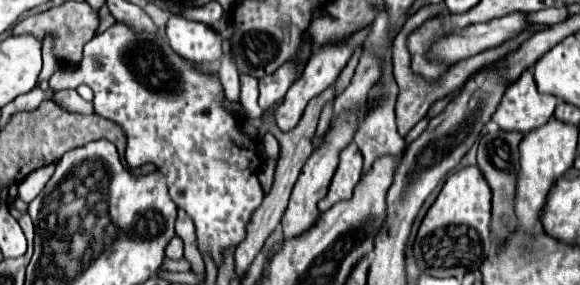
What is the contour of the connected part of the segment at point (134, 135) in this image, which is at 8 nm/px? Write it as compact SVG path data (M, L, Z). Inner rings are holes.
M115 22L103 34L85 44L81 66L75 72L59 70L51 76L49 84L55 90L77 88L77 84L87 84L93 90L95 112L119 124L127 136L125 160L129 168L155 164L167 178L173 202L185 210L195 224L201 254L209 254L213 262L221 266L225 250L235 248L245 240L247 224L265 196L257 178L263 160L259 156L257 140L247 136L241 130L241 120L225 108L225 92L217 72L205 72L197 64L175 54L165 34L135 34L135 30L125 22Z

